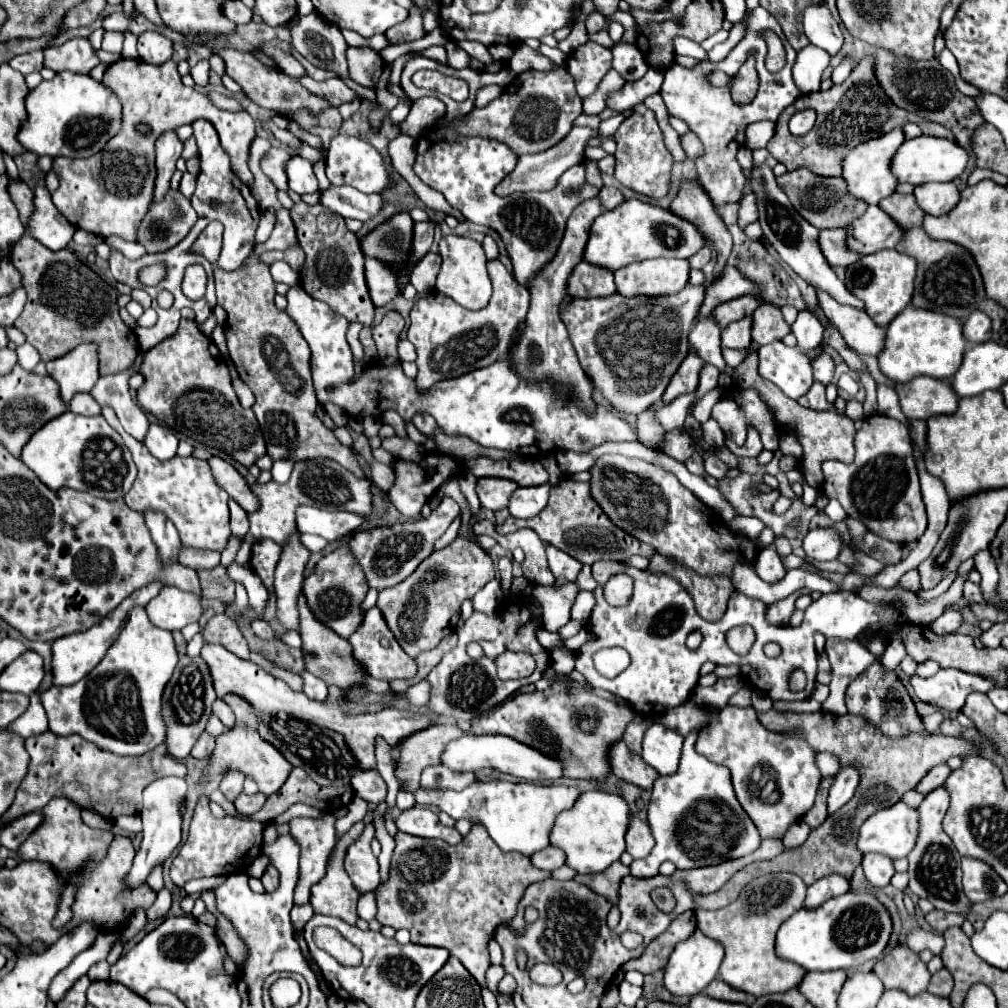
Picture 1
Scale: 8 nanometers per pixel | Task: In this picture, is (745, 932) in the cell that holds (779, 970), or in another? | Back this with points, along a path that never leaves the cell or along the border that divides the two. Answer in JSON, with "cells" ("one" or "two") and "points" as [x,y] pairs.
{"cells":"one","points":[[759,957]]}

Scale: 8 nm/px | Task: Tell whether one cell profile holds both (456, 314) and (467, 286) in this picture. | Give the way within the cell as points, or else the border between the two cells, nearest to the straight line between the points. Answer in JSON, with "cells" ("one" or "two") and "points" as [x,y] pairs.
{"cells":"two","points":[[435,291],[452,297],[456,303],[459,303],[466,309],[483,309],[492,296],[492,284],[487,270],[487,262],[489,260]]}

